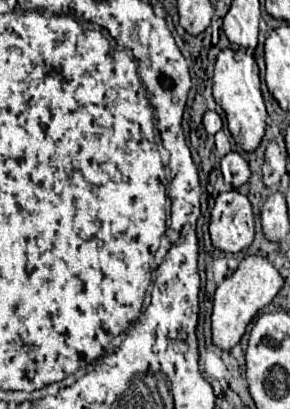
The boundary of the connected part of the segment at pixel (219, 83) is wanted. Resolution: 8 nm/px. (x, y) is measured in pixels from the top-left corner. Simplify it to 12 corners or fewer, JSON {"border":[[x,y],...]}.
{"border":[[222,49],[212,78],[216,103],[244,151],[266,131],[254,57]]}

